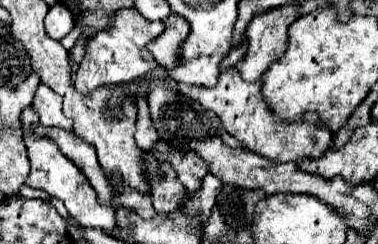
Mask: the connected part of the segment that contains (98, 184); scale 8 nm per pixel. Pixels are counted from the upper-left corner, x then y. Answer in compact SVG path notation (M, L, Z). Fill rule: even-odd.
M35 123L31 127L31 131L35 137L49 137L51 141L55 141L57 147L61 149L61 153L65 157L69 157L83 171L83 175L87 175L87 179L93 185L93 189L97 191L99 199L113 205L113 195L109 195L109 183L105 183L105 175L101 175L101 167L97 163L93 145L89 145L87 141L73 135L73 131L65 131L59 127L45 127L41 123Z

